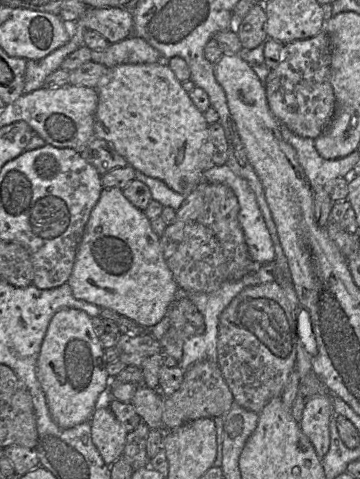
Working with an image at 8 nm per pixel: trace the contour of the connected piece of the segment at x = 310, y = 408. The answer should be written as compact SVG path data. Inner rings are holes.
M315 396L306 403L299 423L303 434L310 440L320 459L329 449L329 422L333 413L331 397Z

